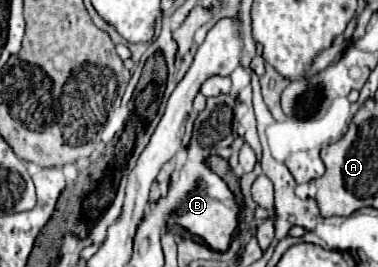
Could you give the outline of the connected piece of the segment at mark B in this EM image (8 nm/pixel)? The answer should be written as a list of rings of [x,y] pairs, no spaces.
[[[221,93],[217,97],[207,97],[207,107],[199,113],[193,125],[193,135],[187,147],[187,163],[179,171],[179,179],[175,179],[169,185],[169,191],[159,197],[155,207],[149,215],[143,217],[143,221],[137,227],[135,239],[147,239],[147,241],[159,241],[163,229],[167,227],[169,219],[173,223],[187,227],[191,235],[201,237],[211,249],[215,251],[227,251],[231,235],[239,223],[239,205],[229,191],[227,183],[219,179],[207,165],[209,149],[213,149],[215,143],[219,143],[225,135],[231,135],[231,119],[233,119],[233,105],[235,99],[229,93]]]

